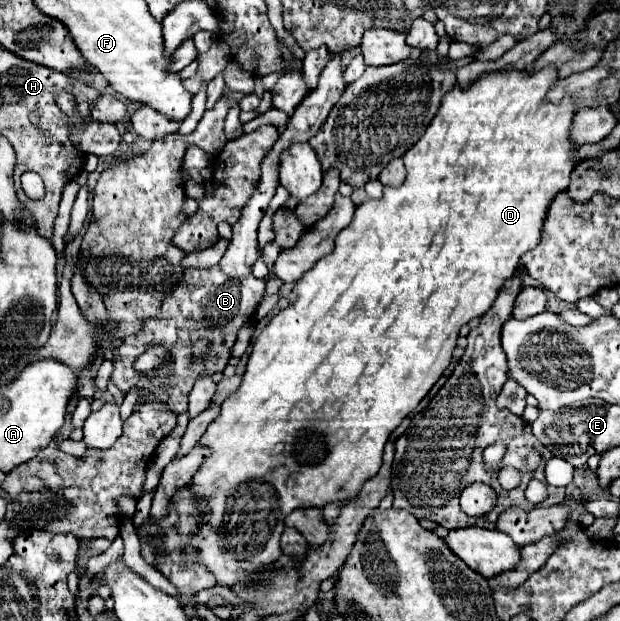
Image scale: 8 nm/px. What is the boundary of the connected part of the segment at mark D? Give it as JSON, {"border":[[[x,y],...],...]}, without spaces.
{"border":[[[553,66],[543,68],[535,74],[531,74],[529,70],[505,70],[481,76],[467,90],[455,86],[451,92],[447,92],[437,116],[433,118],[421,140],[403,156],[407,168],[405,182],[399,188],[385,188],[381,200],[371,198],[365,204],[357,206],[353,222],[339,232],[335,250],[329,256],[321,258],[299,282],[295,282],[295,304],[291,304],[287,310],[281,310],[257,336],[239,390],[225,398],[225,402],[221,404],[221,414],[217,416],[217,420],[213,420],[213,424],[209,424],[205,436],[199,440],[199,444],[207,446],[211,454],[203,460],[201,468],[189,484],[195,496],[207,502],[201,528],[197,530],[197,536],[193,536],[193,548],[199,550],[201,564],[209,568],[219,586],[233,588],[237,580],[245,580],[245,576],[249,576],[249,568],[269,568],[269,564],[275,564],[281,558],[279,538],[285,530],[285,518],[293,510],[311,506],[325,508],[325,504],[331,502],[345,504],[345,500],[361,492],[361,484],[365,484],[365,480],[369,480],[369,476],[375,476],[381,468],[381,456],[389,434],[401,424],[405,416],[409,416],[419,406],[419,402],[427,396],[427,392],[451,364],[459,328],[473,318],[481,318],[491,308],[499,290],[509,278],[513,278],[519,266],[519,258],[539,244],[541,224],[545,220],[547,208],[551,200],[569,186],[569,174],[573,170],[573,162],[569,158],[571,150],[575,148],[569,142],[569,128],[575,112],[573,100],[565,98],[557,106],[543,102],[543,96],[555,80],[557,70]]]}

